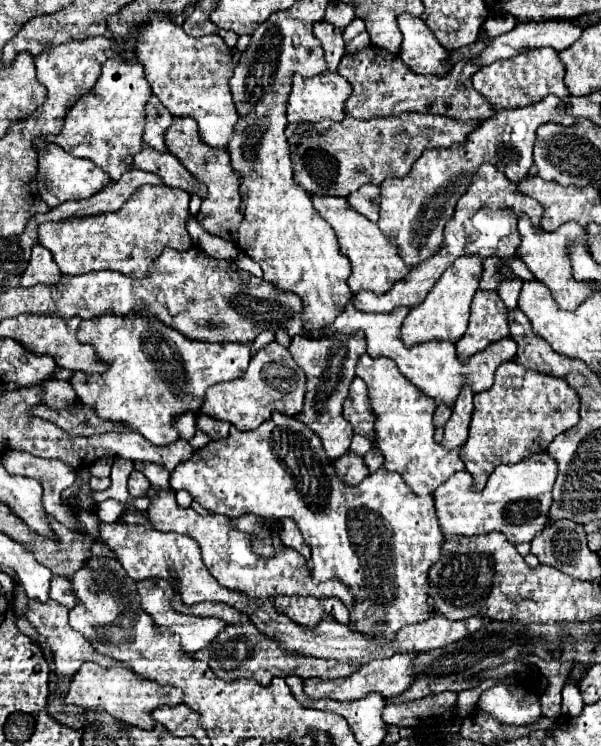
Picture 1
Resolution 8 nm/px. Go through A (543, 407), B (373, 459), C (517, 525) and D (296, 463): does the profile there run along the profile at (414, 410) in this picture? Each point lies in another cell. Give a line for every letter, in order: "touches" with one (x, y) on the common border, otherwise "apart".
A: touches (461, 458)
B: touches (381, 454)
C: touches (447, 478)
D: touches (405, 482)

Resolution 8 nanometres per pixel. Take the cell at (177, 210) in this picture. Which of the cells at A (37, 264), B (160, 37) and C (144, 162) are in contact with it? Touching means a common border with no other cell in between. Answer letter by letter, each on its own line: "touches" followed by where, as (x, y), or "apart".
A: touches (52, 257)
B: apart
C: touches (177, 187)

